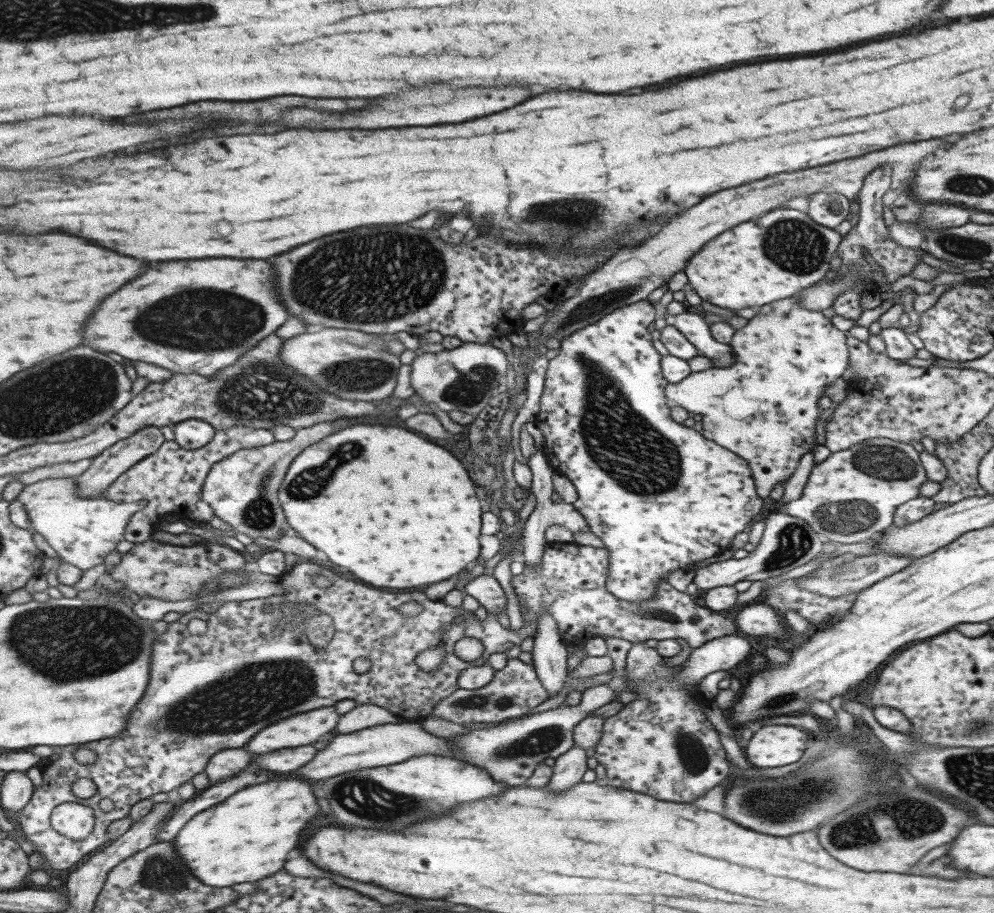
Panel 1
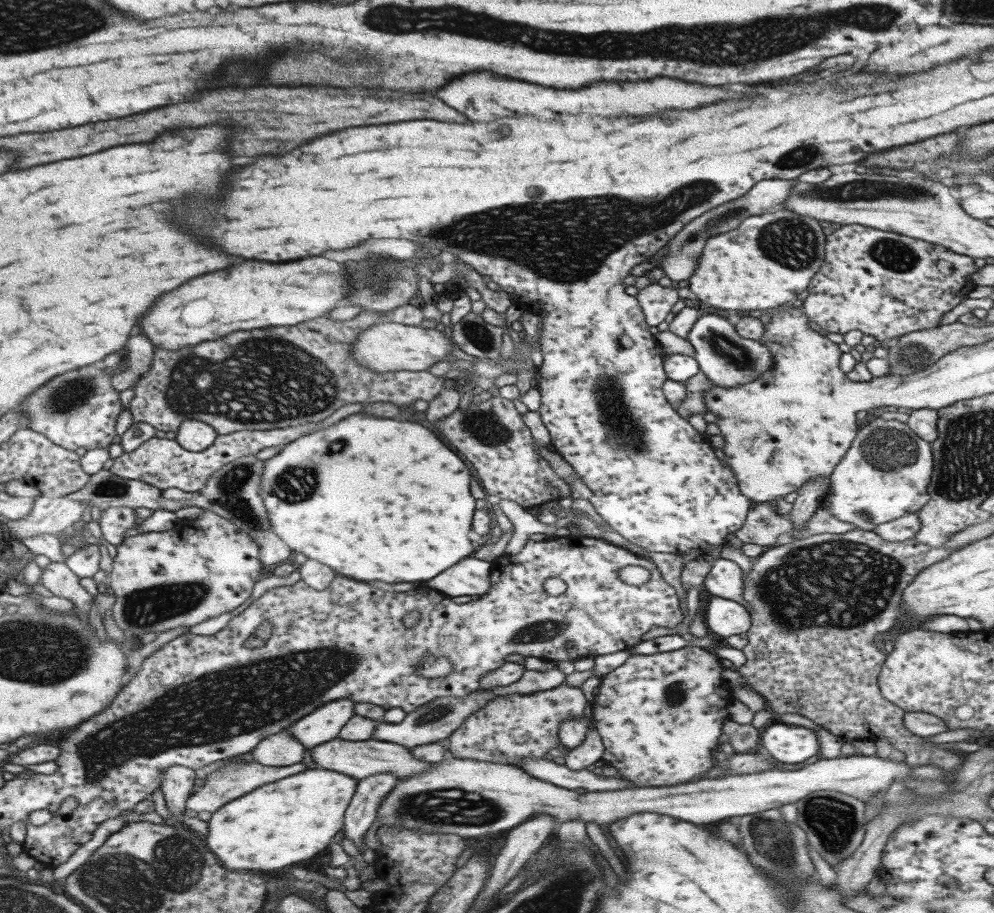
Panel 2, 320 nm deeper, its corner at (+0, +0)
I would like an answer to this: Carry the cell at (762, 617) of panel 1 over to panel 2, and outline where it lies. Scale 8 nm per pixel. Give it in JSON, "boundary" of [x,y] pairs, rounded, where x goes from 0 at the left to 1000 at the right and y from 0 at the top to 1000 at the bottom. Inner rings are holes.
{"boundary":[[[713,652],[710,656],[708,674],[708,682],[713,692],[716,696],[721,694],[721,697],[723,697],[726,701],[731,699],[733,696],[737,697],[737,694],[751,692],[751,690],[755,687],[755,675],[749,667],[749,663],[744,663],[742,659],[735,656]]]}

